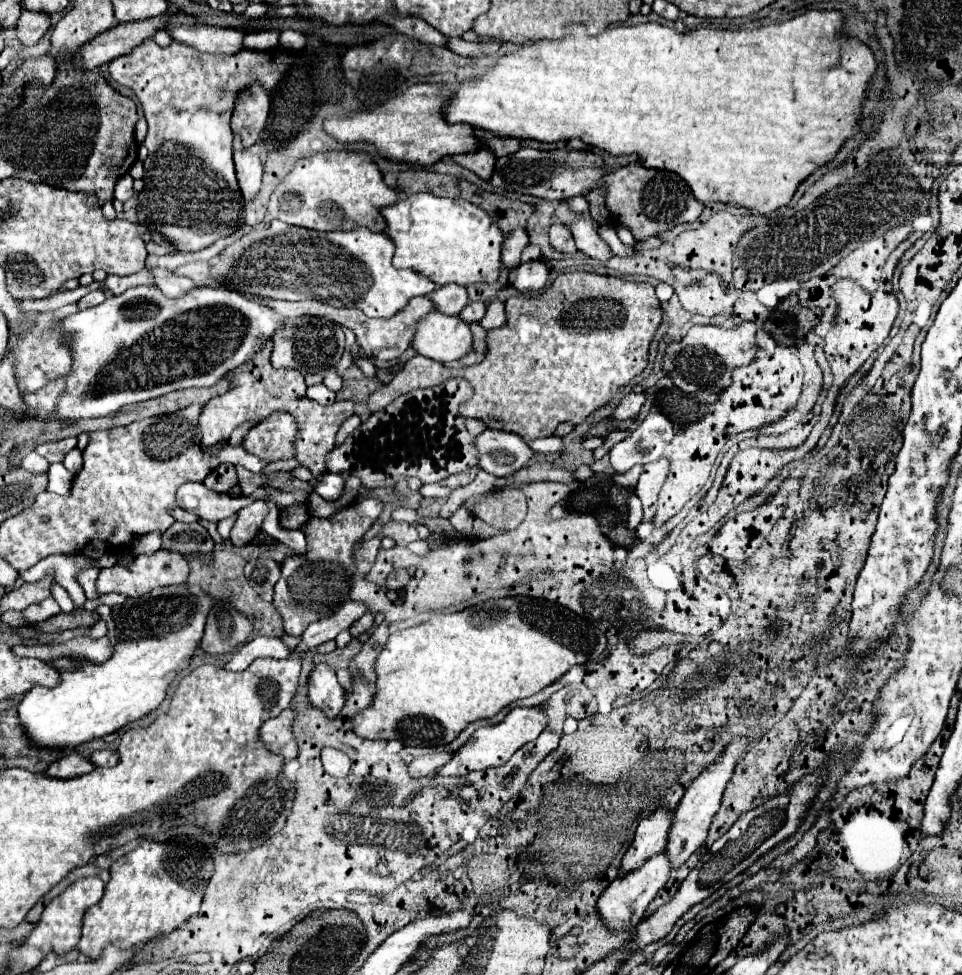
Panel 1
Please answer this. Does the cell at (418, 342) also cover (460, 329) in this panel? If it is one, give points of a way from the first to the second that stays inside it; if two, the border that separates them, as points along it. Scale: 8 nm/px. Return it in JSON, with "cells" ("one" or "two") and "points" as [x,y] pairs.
{"cells":"one","points":[[448,341]]}

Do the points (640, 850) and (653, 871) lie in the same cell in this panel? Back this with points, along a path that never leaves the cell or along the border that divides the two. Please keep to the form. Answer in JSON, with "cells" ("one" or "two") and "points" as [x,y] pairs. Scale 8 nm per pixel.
{"cells":"two","points":[[617,879],[624,879],[626,876],[631,875],[632,872],[648,863],[648,860],[664,852]]}

